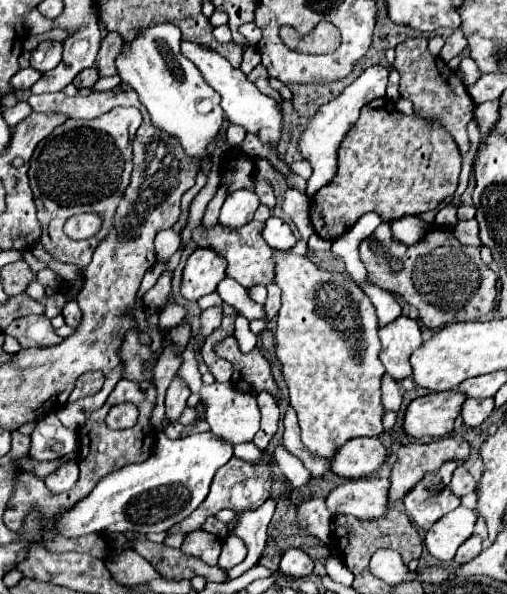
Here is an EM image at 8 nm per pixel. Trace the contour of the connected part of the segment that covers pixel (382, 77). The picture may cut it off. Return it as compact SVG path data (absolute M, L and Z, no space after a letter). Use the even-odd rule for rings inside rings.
M380 63L370 65L334 101L330 101L330 103L326 103L326 105L320 107L320 111L316 113L316 117L312 119L312 123L308 125L308 129L304 131L302 141L300 141L300 153L304 155L306 161L310 161L312 169L314 169L312 177L308 179L308 189L306 189L308 197L312 197L320 187L324 187L326 183L330 183L330 179L334 179L334 175L336 175L336 151L338 151L340 141L344 139L344 135L348 133L348 129L356 123L360 107L366 105L366 103L370 103L372 99L384 97L386 83L388 83L388 69L384 65L380 65Z

